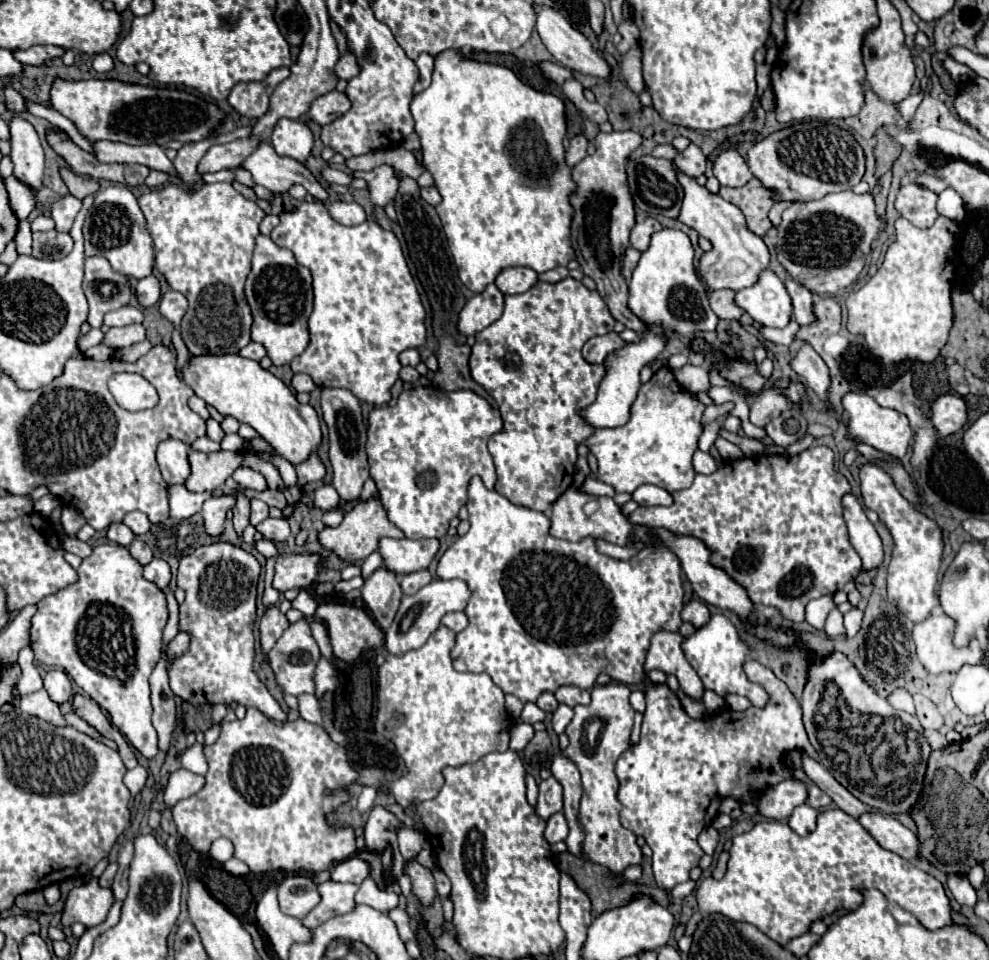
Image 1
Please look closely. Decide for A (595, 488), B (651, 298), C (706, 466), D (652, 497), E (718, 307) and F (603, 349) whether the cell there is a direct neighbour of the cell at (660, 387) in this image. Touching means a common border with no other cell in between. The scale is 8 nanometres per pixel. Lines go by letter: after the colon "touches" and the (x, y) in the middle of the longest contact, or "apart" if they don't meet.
A: touches (607, 484)
B: touches (629, 417)
C: touches (691, 461)
D: touches (655, 486)
E: apart
F: apart

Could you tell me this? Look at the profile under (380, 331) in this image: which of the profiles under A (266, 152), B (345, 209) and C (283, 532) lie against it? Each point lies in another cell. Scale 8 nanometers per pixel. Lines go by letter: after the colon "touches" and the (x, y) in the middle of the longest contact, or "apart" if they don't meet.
A: touches (320, 200)
B: touches (340, 222)
C: apart

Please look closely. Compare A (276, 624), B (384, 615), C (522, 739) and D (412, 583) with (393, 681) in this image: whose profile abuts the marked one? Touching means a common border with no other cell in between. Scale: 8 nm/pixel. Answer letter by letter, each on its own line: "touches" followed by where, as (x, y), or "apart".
A: apart
B: apart
C: touches (510, 734)
D: apart

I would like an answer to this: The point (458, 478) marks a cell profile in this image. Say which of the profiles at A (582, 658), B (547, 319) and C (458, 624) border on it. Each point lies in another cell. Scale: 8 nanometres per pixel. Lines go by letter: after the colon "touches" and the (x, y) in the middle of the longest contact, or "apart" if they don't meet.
A: touches (483, 484)
B: touches (489, 449)
C: apart

